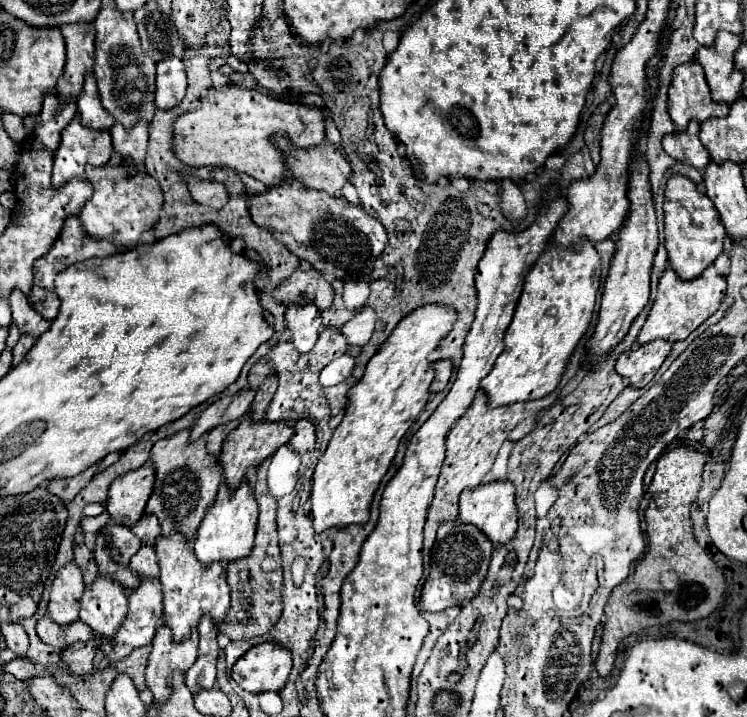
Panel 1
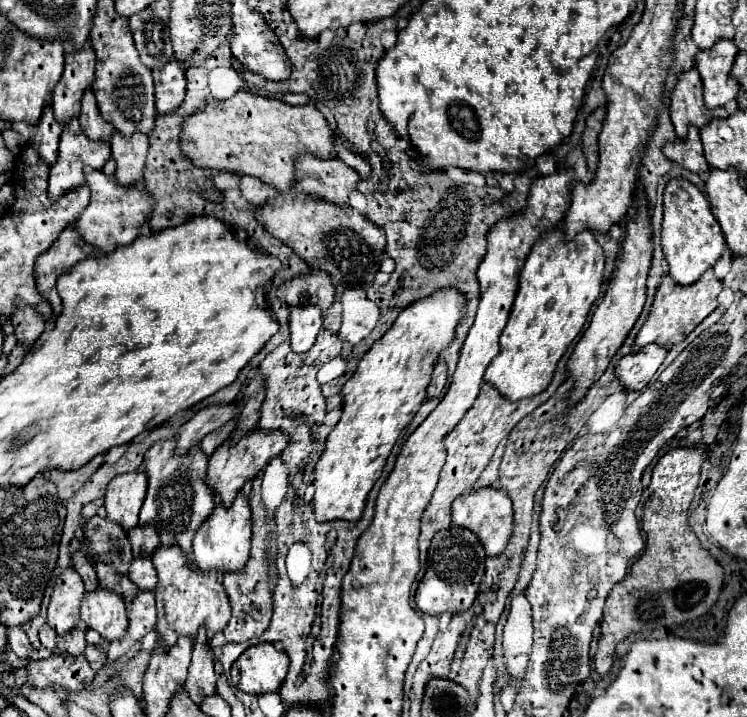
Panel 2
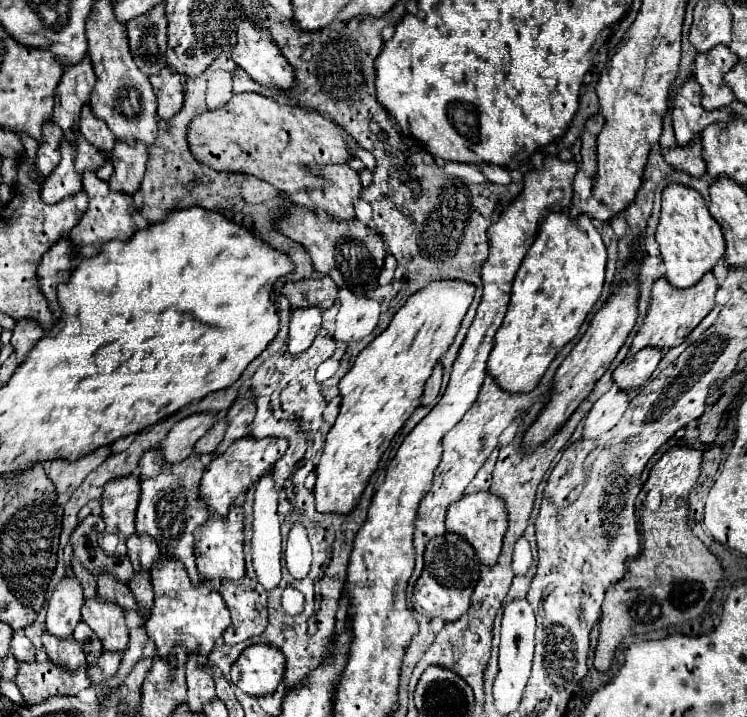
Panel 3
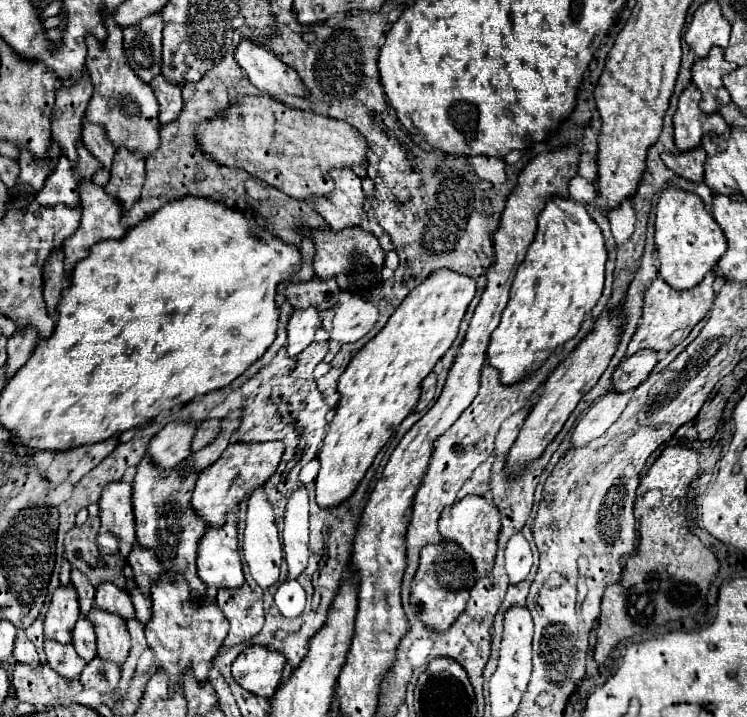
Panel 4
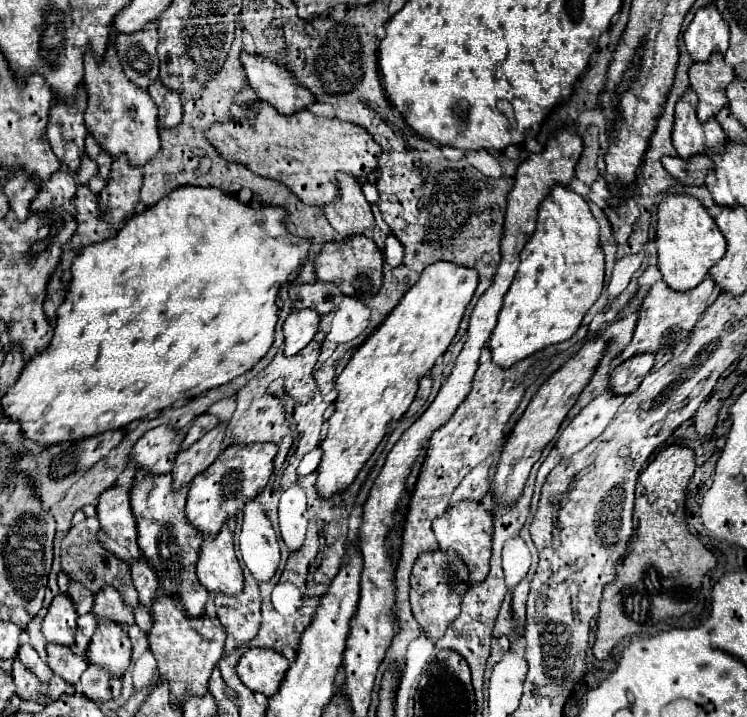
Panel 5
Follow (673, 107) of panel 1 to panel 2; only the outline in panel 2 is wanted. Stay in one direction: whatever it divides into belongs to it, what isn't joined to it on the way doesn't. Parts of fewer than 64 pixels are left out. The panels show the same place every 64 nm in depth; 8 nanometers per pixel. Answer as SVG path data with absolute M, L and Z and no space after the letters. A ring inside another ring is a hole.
M690 68L678 76L678 82L670 96L670 118L676 126L676 136L684 138L688 126L706 126L712 118L728 118L728 108L706 108L704 86L696 68Z

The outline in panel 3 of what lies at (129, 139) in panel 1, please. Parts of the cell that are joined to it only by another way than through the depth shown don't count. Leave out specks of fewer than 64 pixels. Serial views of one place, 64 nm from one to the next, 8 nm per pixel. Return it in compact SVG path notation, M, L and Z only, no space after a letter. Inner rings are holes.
M116 140L110 160L114 164L114 174L108 180L110 188L126 192L126 194L136 194L136 190L144 178L148 146L140 140L136 140L132 146L122 140Z

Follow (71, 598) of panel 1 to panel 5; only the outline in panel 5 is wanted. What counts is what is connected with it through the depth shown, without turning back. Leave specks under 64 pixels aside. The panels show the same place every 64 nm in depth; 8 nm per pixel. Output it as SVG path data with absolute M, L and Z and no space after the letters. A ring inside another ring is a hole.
M58 594L44 618L44 638L46 642L56 642L74 648L74 632L76 632L78 614L68 594Z

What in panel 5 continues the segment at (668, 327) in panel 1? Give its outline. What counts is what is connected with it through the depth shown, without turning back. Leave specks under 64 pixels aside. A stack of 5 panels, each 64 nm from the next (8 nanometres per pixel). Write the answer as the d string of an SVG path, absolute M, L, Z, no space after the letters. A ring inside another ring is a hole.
M706 276L700 286L692 288L688 292L676 292L664 280L658 280L648 290L648 294L642 302L634 336L632 336L630 344L624 348L624 352L620 354L620 358L628 360L628 358L632 358L634 354L640 354L640 352L652 352L652 354L666 352L666 350L672 350L678 342L686 340L690 336L694 324L698 322L698 318L708 308L712 288L714 288L714 280L710 276Z

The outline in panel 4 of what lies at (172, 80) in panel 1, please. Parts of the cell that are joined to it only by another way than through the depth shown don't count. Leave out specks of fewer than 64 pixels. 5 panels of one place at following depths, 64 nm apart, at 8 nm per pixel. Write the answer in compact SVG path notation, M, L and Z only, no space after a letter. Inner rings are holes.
M162 74L156 76L150 82L158 104L160 104L160 124L168 124L172 120L176 120L178 112L182 110L182 94L180 94L180 86L172 84L168 78L164 78Z

